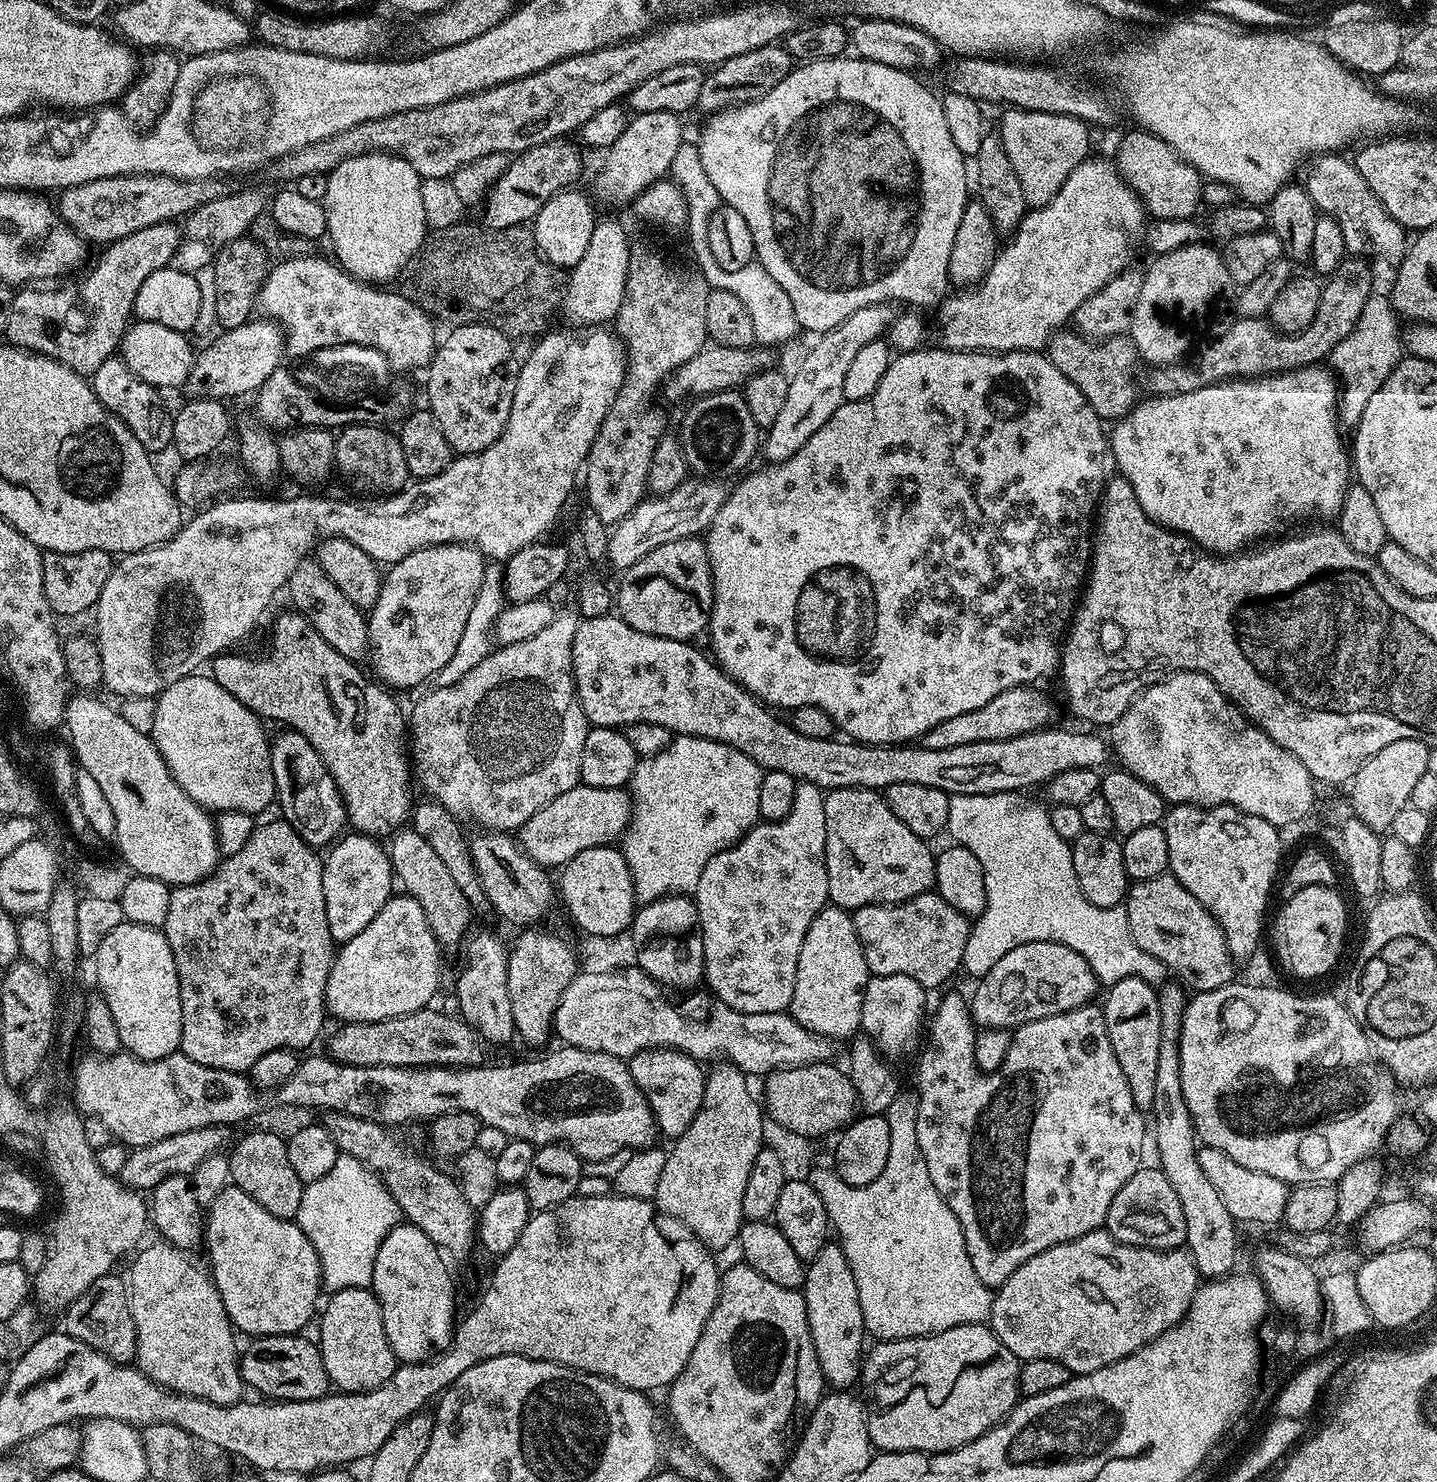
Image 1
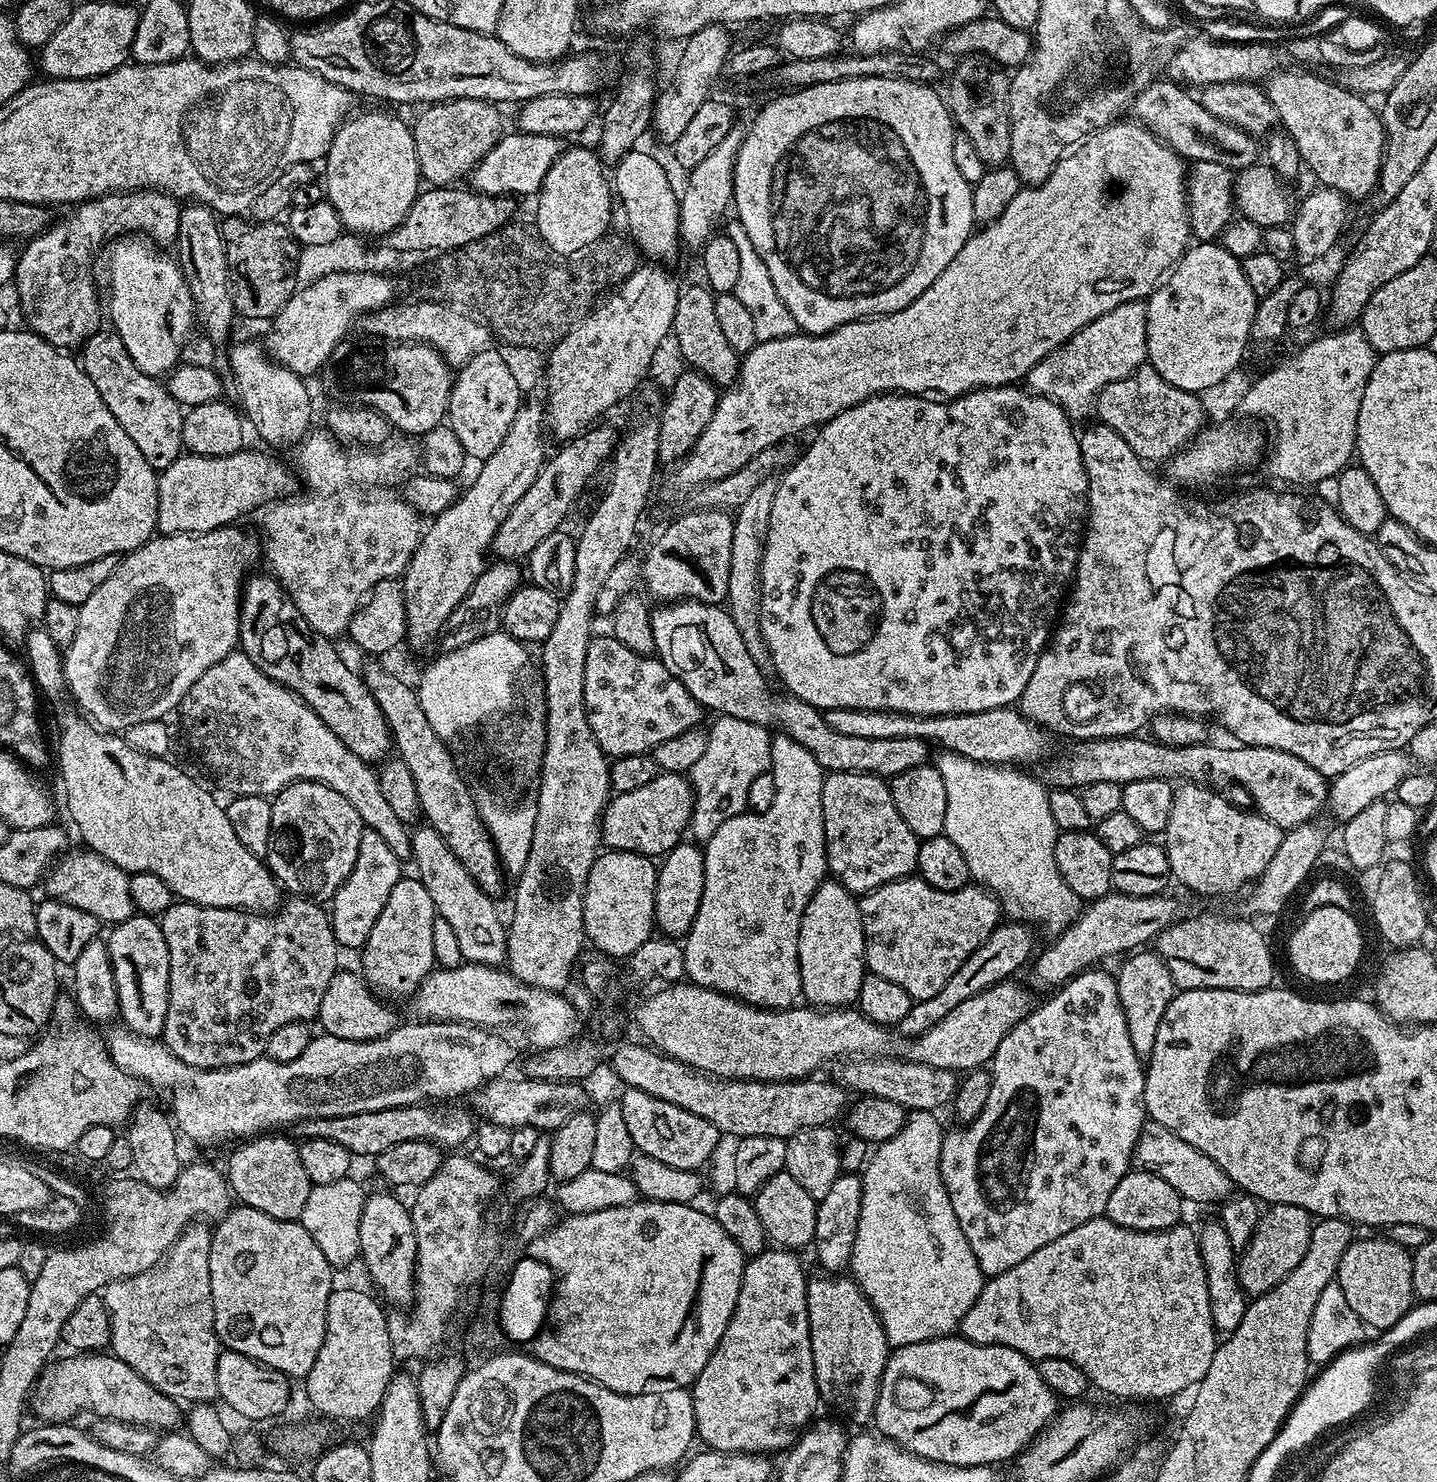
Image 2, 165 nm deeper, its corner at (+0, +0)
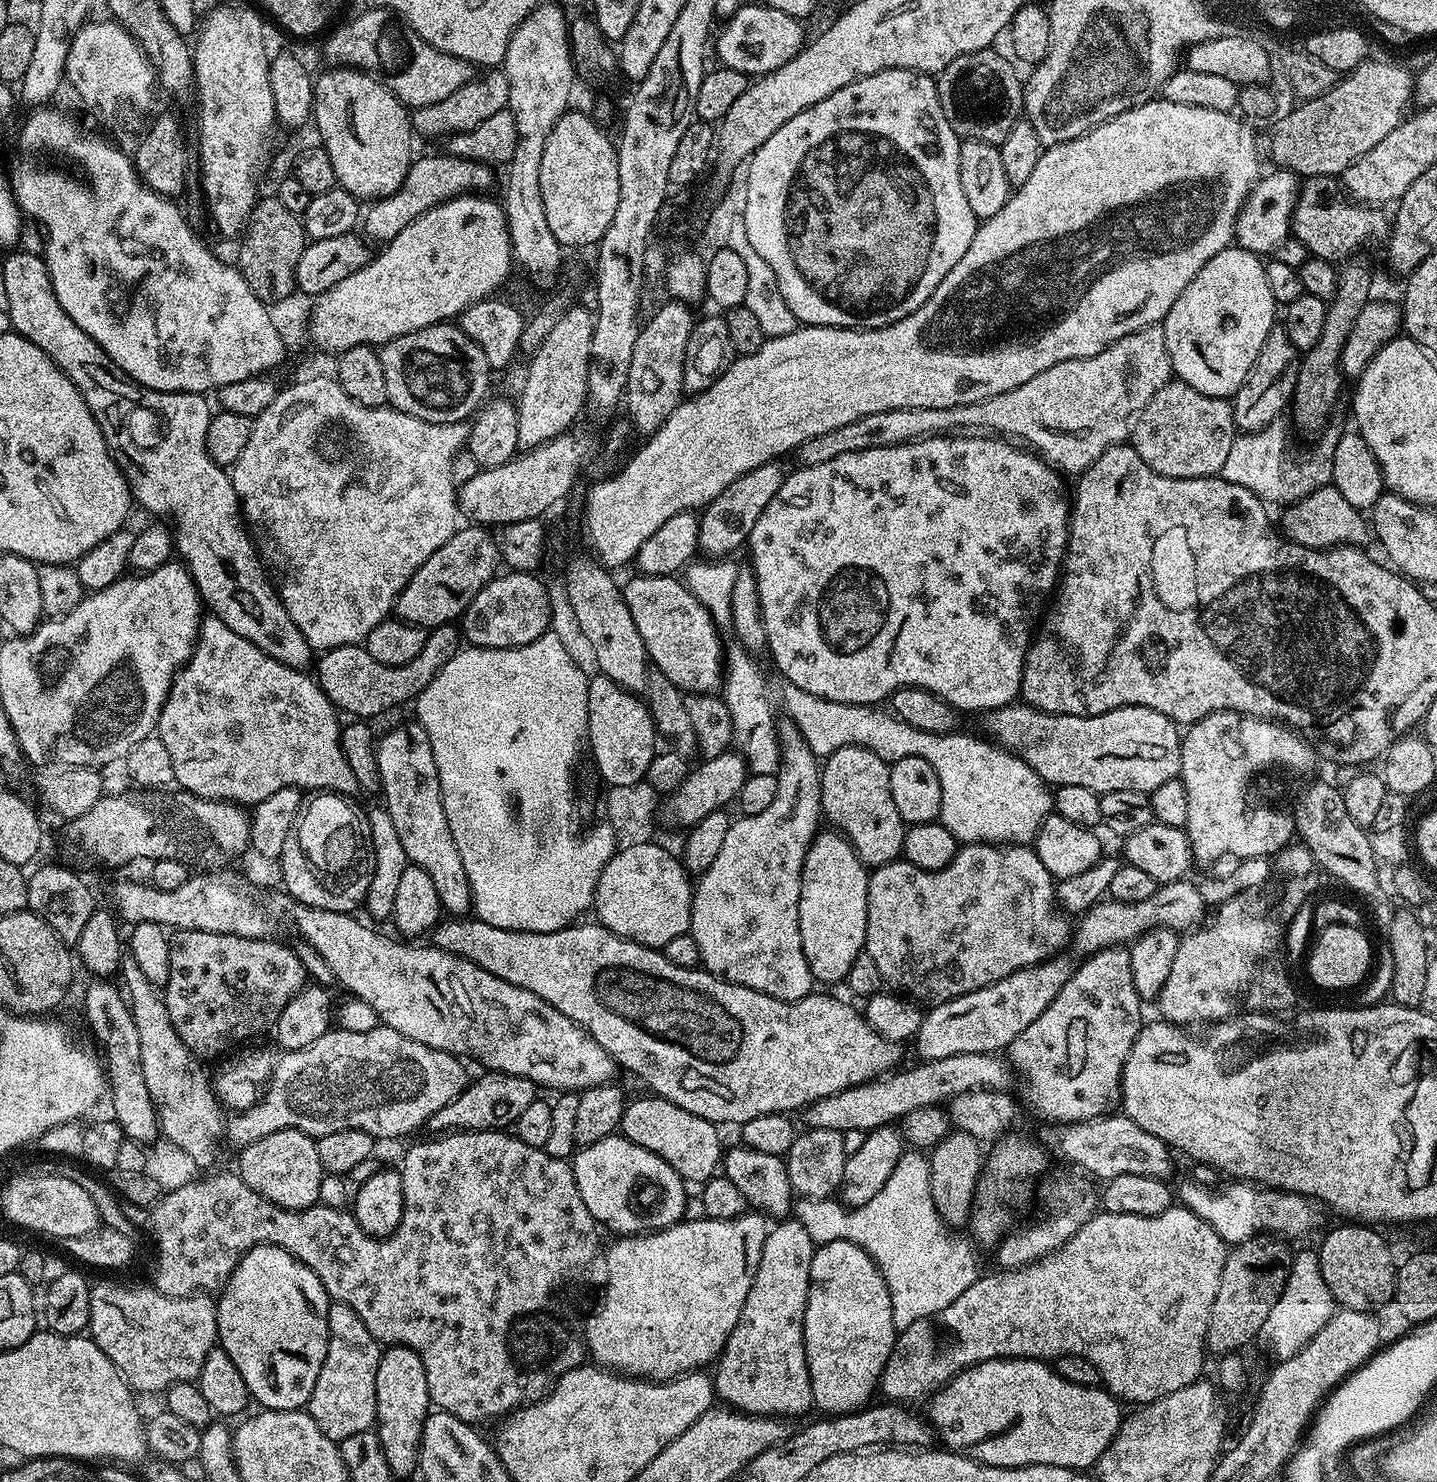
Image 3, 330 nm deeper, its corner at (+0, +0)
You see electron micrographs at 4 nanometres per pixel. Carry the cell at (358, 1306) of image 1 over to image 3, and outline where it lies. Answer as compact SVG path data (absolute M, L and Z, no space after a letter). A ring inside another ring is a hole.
M329 1303L328 1349L326 1362L322 1362L322 1374L314 1382L314 1394L310 1394L306 1411L318 1422L318 1430L326 1438L337 1442L350 1438L350 1434L362 1434L376 1423L376 1383L378 1362L382 1345L366 1330L366 1322L345 1304Z

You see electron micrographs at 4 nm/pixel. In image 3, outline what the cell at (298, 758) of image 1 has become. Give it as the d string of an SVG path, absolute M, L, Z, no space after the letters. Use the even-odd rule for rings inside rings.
M320 790L312 796L303 801L300 813L296 815L296 823L292 825L290 834L286 834L286 846L282 850L280 859L278 861L278 867L280 872L284 875L284 885L282 885L283 891L287 895L291 896L293 901L298 904L305 904L311 908L317 908L318 910L334 910L335 912L347 912L349 914L355 913L361 905L363 905L364 899L368 897L368 887L370 886L370 878L372 877L371 867L365 866L363 868L364 859L369 859L370 849L372 847L372 835L370 834L370 826L368 825L368 817L363 811L359 812L354 805L351 804L351 799L345 798L343 795L337 794L331 790Z

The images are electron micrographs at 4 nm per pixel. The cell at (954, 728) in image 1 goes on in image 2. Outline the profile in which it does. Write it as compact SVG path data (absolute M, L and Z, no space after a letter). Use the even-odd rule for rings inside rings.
M681 600L679 602L664 602L659 605L660 609L655 609L652 612L652 633L654 634L654 646L656 647L655 655L666 666L666 670L670 670L680 681L682 686L686 686L688 693L694 697L701 706L708 708L712 714L719 714L722 716L733 716L734 718L742 718L746 722L754 722L760 724L762 727L769 730L779 730L783 735L794 738L794 742L798 742L802 746L806 746L806 750L810 750L810 754L814 754L814 758L820 763L820 767L824 769L825 773L830 772L869 772L872 776L882 776L891 778L902 774L902 770L910 770L919 764L929 763L928 748L930 748L929 741L922 738L857 738L848 736L846 734L838 734L838 730L834 730L827 724L824 712L816 708L813 704L807 704L806 701L798 699L797 696L791 694L783 694L779 696L778 693L772 692L772 688L768 685L765 669L758 666L758 662L754 662L754 658L750 658L750 650L746 650L746 642L742 642L742 634L738 634L738 626L734 626L732 615L730 615L723 607L715 604L703 604L697 600Z

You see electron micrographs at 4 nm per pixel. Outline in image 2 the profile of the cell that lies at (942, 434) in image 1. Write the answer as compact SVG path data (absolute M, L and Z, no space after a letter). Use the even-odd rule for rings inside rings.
M1003 384L997 388L974 388L965 396L949 399L947 403L927 395L909 396L907 392L886 392L882 396L871 396L858 406L850 406L850 410L842 410L842 414L820 425L813 435L817 436L813 438L812 445L805 452L801 451L792 467L779 477L774 494L774 510L770 510L770 530L760 571L760 629L772 655L772 668L780 675L781 682L788 687L785 689L791 695L821 710L857 708L901 712L907 716L957 716L1015 705L1026 690L1026 682L1030 682L1030 674L1034 674L1034 666L1038 666L1038 658L1048 647L1054 625L1061 615L1062 605L1066 600L1066 589L1076 574L1076 560L1080 557L1080 545L1088 519L1088 475L1080 453L1080 438L1077 429L1072 427L1073 421L1060 405L1016 384Z

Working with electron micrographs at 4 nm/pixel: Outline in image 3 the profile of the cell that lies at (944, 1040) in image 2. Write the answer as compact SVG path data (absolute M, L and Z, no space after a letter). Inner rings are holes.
M444 918L432 929L430 939L435 947L446 950L455 956L466 958L470 962L482 966L482 970L490 970L490 974L494 974L514 986L522 986L522 990L530 990L530 994L538 994L538 998L542 998L547 1004L554 1006L554 1010L566 1014L566 1018L573 1020L579 1028L585 1028L594 1038L594 1042L598 1042L598 1046L602 1046L602 1050L606 1050L606 1054L610 1054L610 1058L616 1061L623 1071L625 1068L626 1071L633 1072L648 1087L645 1089L651 1090L664 1100L674 1102L682 1110L686 1110L698 1118L706 1118L711 1124L717 1126L725 1126L724 1124L739 1126L750 1122L750 1118L758 1118L758 1114L774 1114L775 1112L792 1114L795 1113L795 1108L803 1110L816 1100L864 1084L867 1080L883 1077L897 1067L895 1064L900 1060L901 1045L876 1032L868 1024L859 1007L858 1009L851 1008L846 1001L839 1000L836 996L809 994L800 1000L779 1000L773 996L762 994L758 990L731 984L729 980L722 980L719 976L714 976L711 972L703 971L700 968L674 966L664 957L663 951L647 948L644 944L622 938L599 922L584 923L576 922L569 927L559 928L553 932L519 932L518 930L490 926L475 918Z

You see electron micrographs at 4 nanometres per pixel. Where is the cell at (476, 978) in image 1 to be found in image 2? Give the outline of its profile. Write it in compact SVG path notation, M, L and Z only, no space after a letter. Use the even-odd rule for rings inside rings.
M427 826L411 829L412 855L416 862L415 875L420 884L430 893L430 902L434 902L437 917L448 923L452 936L456 939L456 948L469 964L490 964L500 966L505 963L508 954L508 934L505 921L500 921L500 912L496 909L497 901L487 896L470 878L470 870L458 862L454 850L446 846L442 834Z

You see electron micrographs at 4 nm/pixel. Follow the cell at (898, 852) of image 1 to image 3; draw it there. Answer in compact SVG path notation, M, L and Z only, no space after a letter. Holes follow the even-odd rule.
M847 744L823 761L820 769L820 810L823 819L827 823L829 820L832 823L829 825L839 829L851 842L858 858L869 869L881 868L891 860L901 859L906 825L894 806L894 798L890 798L890 764L889 761L878 758L878 754L870 749Z

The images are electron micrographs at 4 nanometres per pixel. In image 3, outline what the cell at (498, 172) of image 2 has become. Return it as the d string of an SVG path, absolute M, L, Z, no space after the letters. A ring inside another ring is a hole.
M441 154L441 156L420 156L413 159L408 167L406 178L394 194L384 196L381 200L373 200L367 205L362 216L362 232L369 241L387 242L393 240L414 218L426 214L443 200L453 200L455 196L468 193L484 194L492 184L493 169L477 160L467 160L457 156Z

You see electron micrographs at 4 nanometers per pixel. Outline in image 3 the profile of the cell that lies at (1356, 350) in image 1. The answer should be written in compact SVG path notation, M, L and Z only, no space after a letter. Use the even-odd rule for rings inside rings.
M1276 421L1262 431L1237 435L1232 441L1221 476L1235 485L1245 486L1265 503L1288 506L1316 489L1327 486L1333 476L1333 454L1339 433L1326 430L1319 435L1314 448L1298 460L1284 456L1288 432L1283 421Z

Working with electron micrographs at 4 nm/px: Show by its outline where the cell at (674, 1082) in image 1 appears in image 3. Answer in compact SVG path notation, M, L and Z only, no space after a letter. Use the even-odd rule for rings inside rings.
M644 1094L641 1100L636 1100L627 1105L624 1109L624 1116L620 1119L619 1131L630 1142L650 1150L650 1154L658 1154L669 1166L677 1172L685 1182L696 1183L696 1186L703 1185L704 1181L711 1180L717 1175L722 1164L722 1147L720 1148L721 1129L711 1124L706 1118L698 1118L686 1110L682 1110L674 1102L662 1099L655 1094Z

